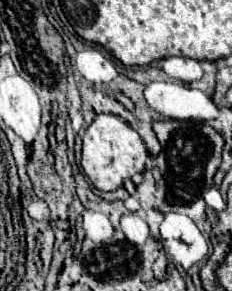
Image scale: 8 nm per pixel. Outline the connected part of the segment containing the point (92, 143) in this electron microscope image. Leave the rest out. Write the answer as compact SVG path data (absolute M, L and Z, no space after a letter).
M99 114L87 128L83 136L83 152L81 152L81 168L89 182L101 192L113 192L123 186L127 178L145 170L147 148L141 136L125 122L121 122L113 114Z

